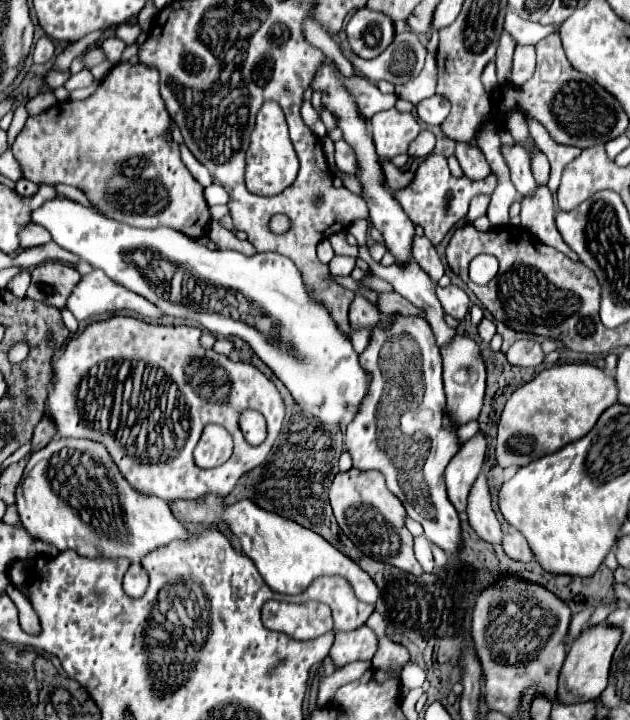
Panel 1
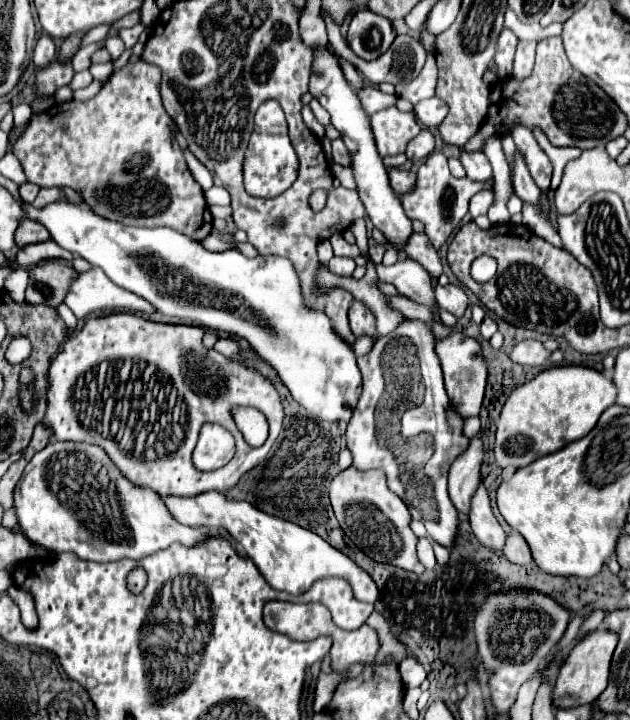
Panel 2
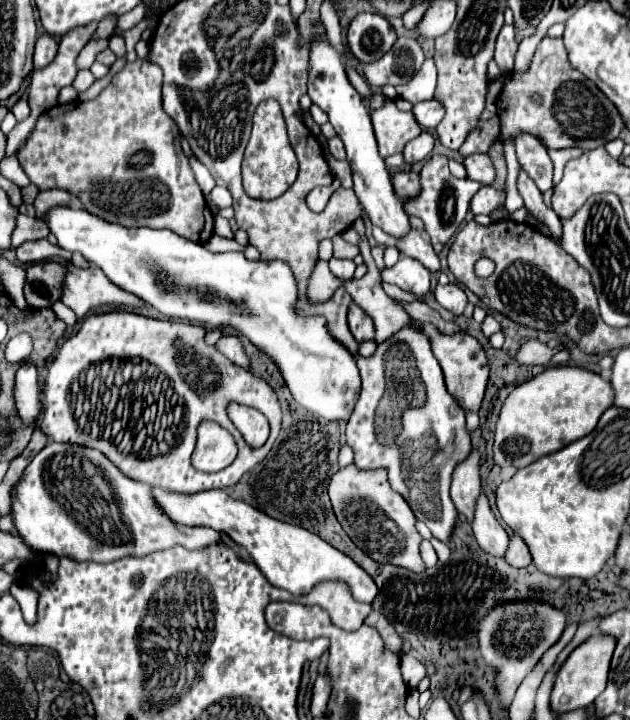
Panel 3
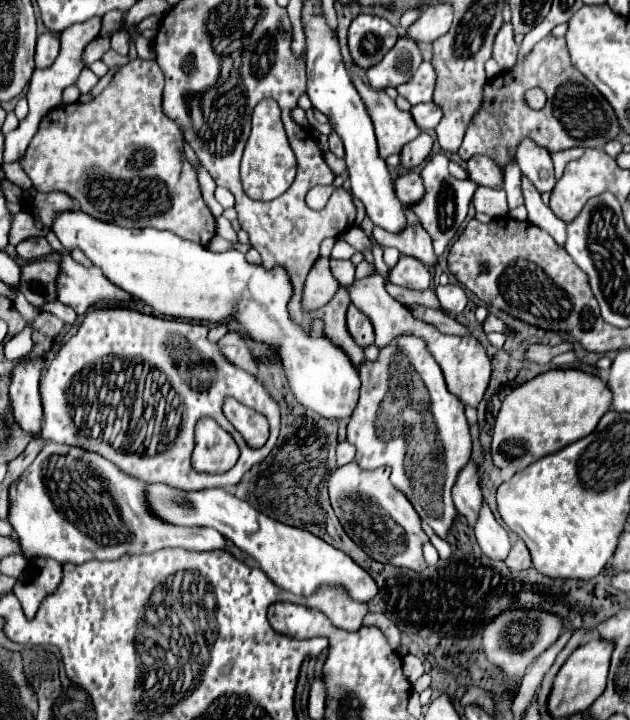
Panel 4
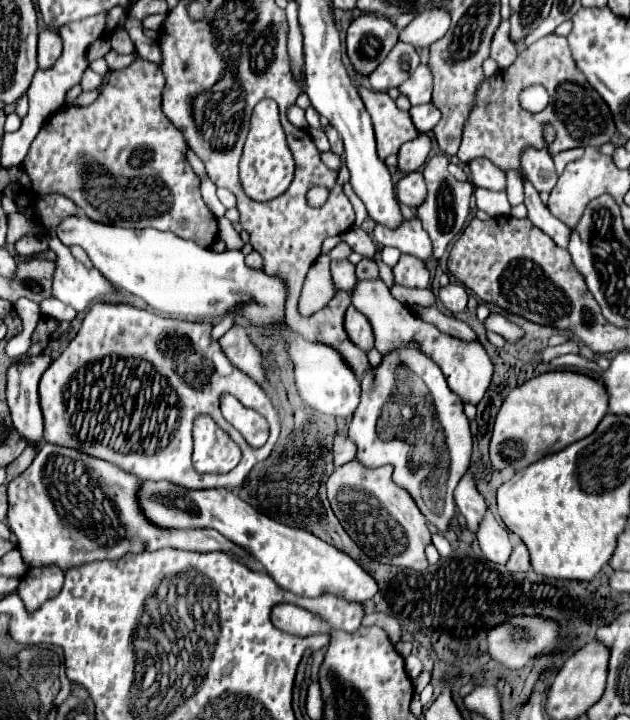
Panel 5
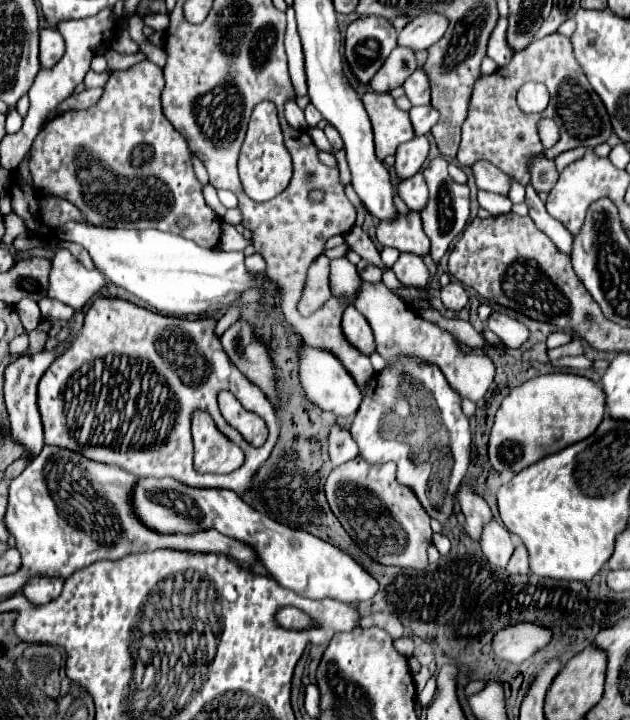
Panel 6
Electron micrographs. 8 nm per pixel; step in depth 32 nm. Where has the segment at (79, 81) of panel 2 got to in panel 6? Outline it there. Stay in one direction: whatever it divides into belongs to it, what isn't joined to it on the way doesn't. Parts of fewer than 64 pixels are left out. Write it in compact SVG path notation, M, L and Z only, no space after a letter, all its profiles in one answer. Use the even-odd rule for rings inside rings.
M88 70L88 74L84 76L84 86L86 88L96 88L96 86L104 86L106 84L106 80L108 80L108 76L110 76L110 72L112 70L106 70L106 72L102 72L102 74L96 74L94 70Z

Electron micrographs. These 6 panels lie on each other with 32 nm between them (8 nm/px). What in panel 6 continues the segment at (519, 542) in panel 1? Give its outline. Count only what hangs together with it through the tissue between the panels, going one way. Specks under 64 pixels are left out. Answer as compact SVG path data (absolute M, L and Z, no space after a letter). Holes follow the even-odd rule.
M518 544L508 566L506 566L506 572L508 574L526 574L530 570L528 566L528 550L524 548L524 544Z

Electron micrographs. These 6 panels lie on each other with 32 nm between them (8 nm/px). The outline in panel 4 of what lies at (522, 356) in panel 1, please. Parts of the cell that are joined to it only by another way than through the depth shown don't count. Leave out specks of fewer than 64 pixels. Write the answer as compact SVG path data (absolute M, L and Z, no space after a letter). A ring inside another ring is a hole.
M536 342L536 344L530 344L526 348L524 360L526 362L536 362L536 364L548 364L556 354L562 354L562 352L568 352L568 350L572 350L572 344L568 344L568 342L562 342L556 348Z

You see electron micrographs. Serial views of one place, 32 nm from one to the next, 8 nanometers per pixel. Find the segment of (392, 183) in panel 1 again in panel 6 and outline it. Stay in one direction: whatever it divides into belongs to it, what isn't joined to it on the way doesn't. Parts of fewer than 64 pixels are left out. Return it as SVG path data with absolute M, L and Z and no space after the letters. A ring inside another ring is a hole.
M422 172L402 180L398 184L398 196L406 202L406 206L414 212L420 212L426 202L428 202L428 188L426 188L426 182L424 182L424 176Z

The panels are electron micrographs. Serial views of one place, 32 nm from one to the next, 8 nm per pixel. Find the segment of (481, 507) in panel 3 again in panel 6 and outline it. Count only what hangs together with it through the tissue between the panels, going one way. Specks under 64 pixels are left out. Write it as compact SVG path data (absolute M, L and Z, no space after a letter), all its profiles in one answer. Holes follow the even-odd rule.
M490 520L484 526L484 532L480 534L480 548L486 556L486 560L494 566L504 568L514 552L514 544L510 540L510 532L500 526L496 520Z

